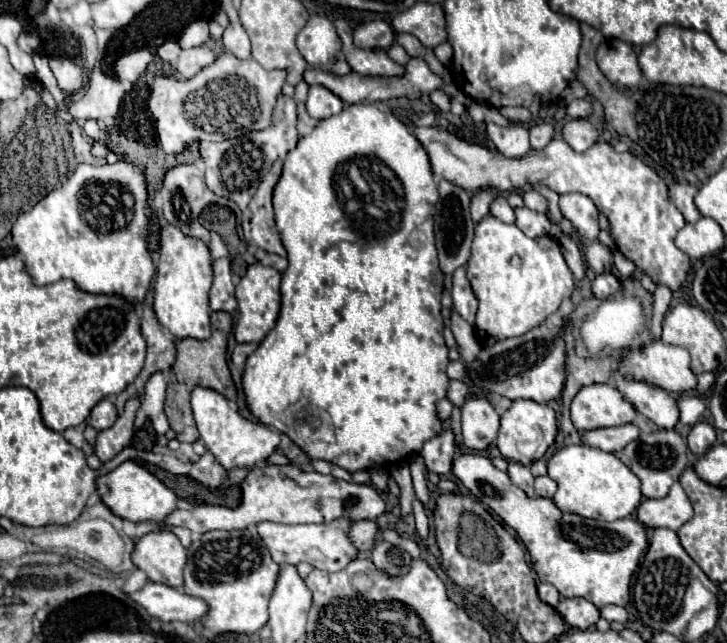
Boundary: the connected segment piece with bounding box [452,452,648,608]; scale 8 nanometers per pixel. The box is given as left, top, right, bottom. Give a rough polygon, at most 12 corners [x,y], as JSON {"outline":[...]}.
{"outline":[[480,452],[452,472],[516,530],[540,582],[626,606],[648,548],[600,522],[528,498]]}

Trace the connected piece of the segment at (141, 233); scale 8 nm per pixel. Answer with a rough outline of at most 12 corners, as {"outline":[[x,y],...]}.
{"outline":[[80,164],[12,226],[34,284],[140,308],[146,182]]}

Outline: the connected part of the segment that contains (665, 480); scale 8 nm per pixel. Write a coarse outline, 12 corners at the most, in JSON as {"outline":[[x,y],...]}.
{"outline":[[674,430],[634,440],[616,456],[644,498],[664,498],[686,466]]}

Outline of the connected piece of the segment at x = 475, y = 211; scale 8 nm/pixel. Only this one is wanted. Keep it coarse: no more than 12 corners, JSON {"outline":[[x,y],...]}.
{"outline":[[486,196],[471,198],[470,214],[475,224],[488,212]]}

